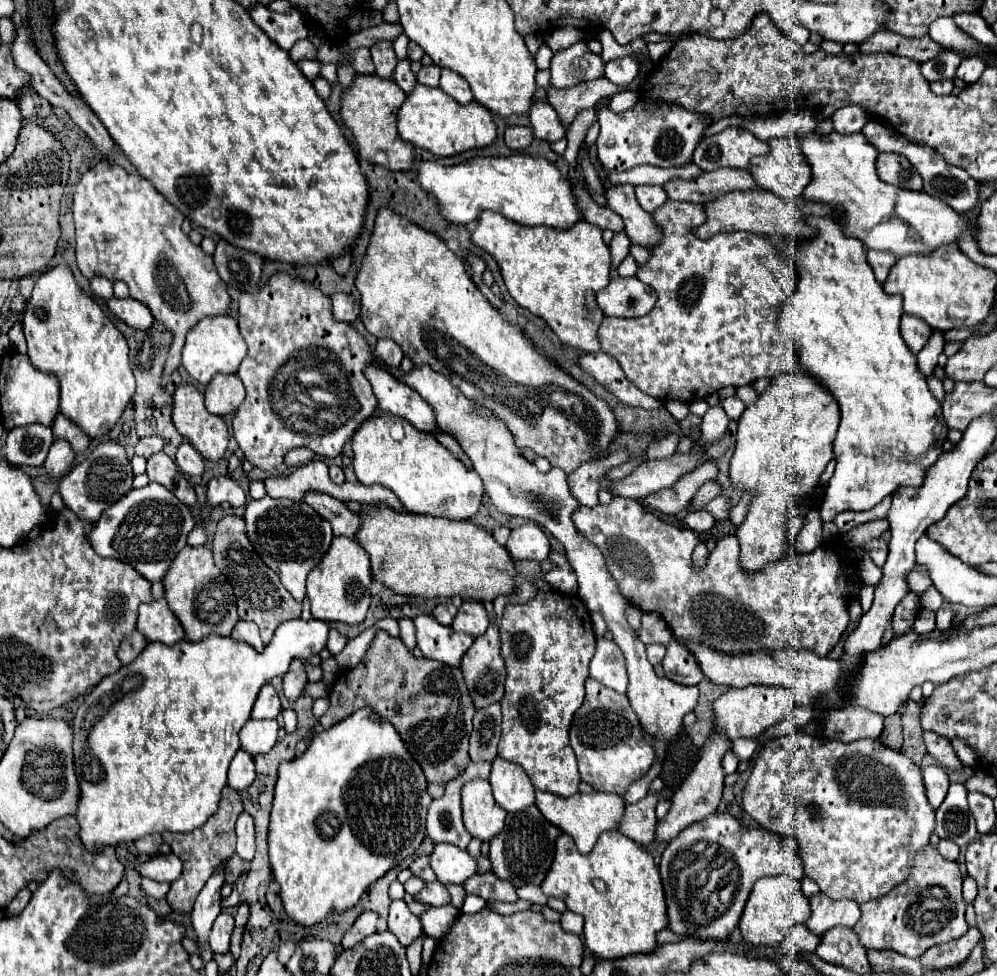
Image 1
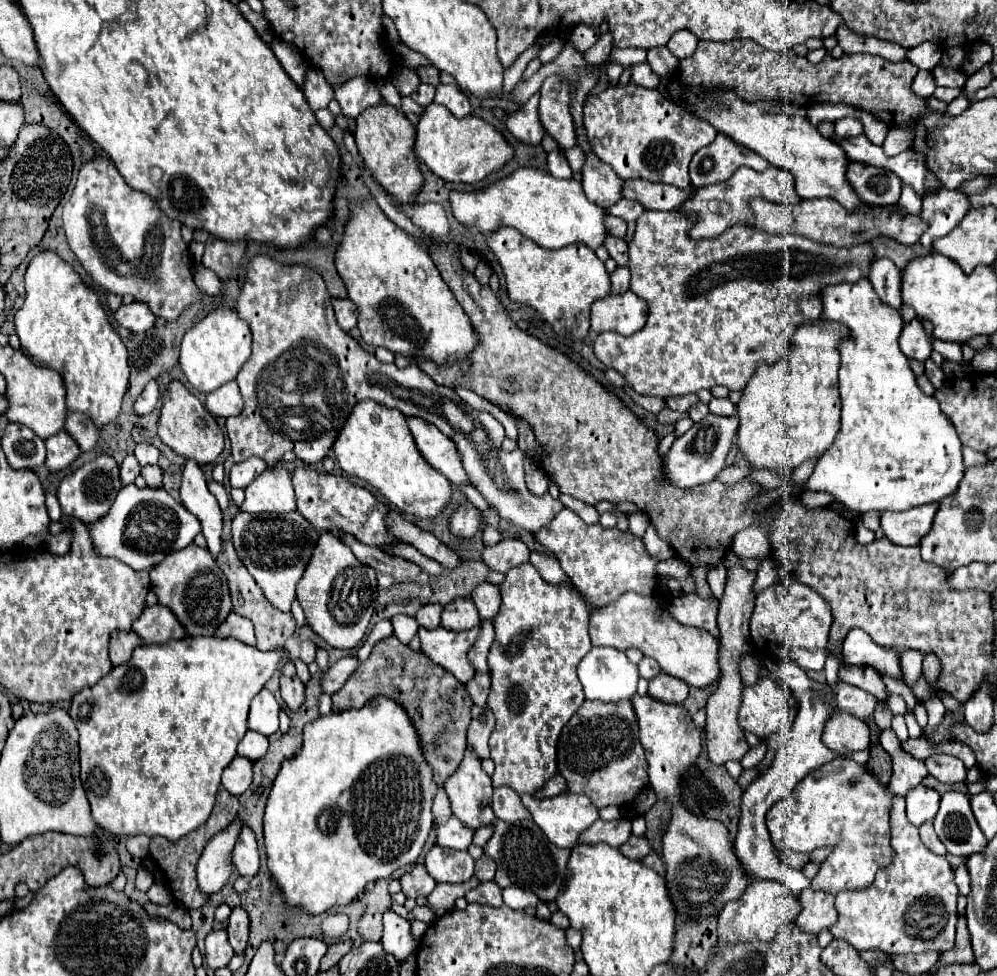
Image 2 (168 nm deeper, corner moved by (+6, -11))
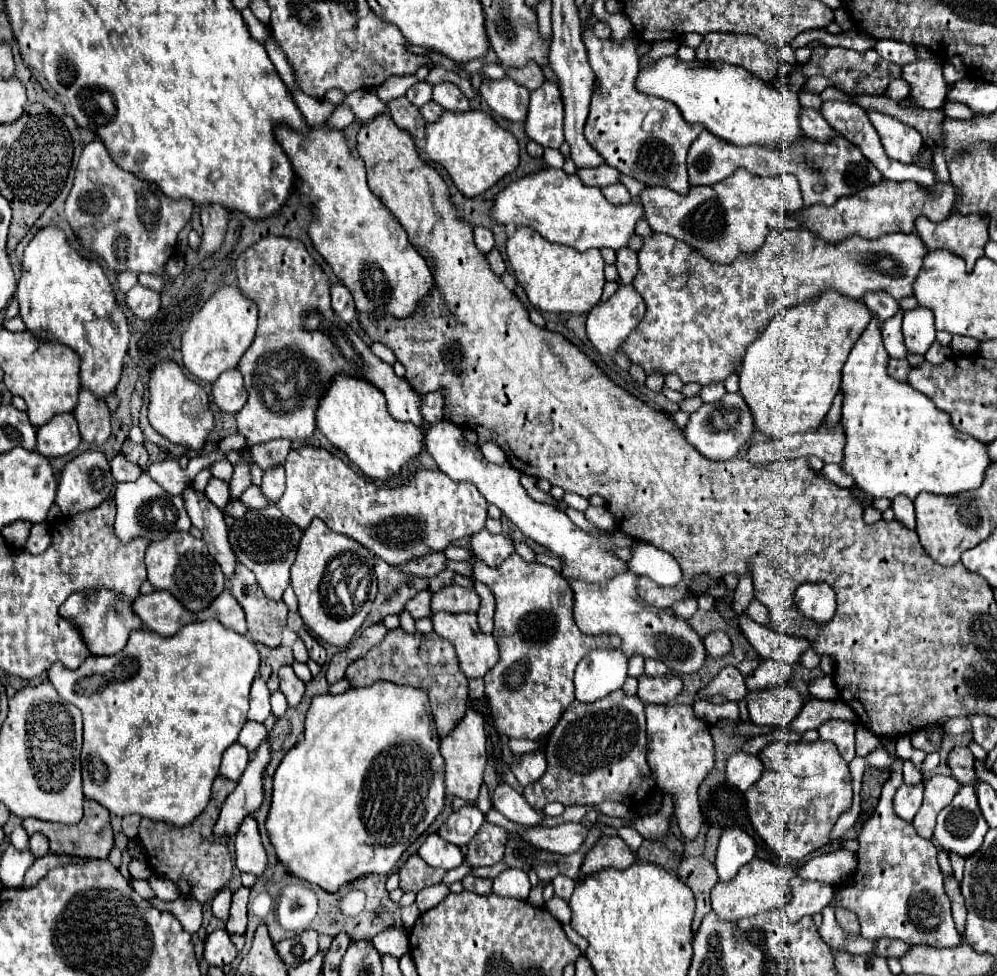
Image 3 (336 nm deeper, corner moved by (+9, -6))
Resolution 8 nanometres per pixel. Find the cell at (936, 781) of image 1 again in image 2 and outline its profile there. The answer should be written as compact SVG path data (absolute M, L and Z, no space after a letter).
M923 784L915 786L907 792L907 820L913 826L921 826L935 818L937 806L939 806L939 792L933 788L927 788Z

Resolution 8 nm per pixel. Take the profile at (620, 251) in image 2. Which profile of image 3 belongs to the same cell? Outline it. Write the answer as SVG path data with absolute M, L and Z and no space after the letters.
M620 249L616 257L618 257L616 269L620 273L620 281L622 285L630 285L638 273L638 255L632 249Z

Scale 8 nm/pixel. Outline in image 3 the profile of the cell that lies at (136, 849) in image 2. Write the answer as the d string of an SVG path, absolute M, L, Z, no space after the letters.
M130 815L130 817L122 817L122 831L126 833L126 837L136 837L138 833L138 823L142 817L138 815Z

